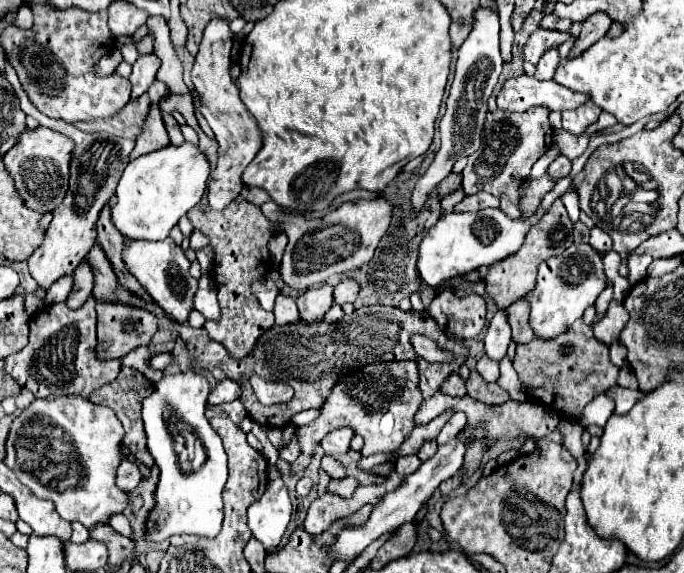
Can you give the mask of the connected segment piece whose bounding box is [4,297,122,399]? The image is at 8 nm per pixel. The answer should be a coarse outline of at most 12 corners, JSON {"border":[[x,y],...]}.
{"border":[[66,303],[36,313],[28,345],[4,371],[36,399],[114,381],[96,357],[96,311]]}

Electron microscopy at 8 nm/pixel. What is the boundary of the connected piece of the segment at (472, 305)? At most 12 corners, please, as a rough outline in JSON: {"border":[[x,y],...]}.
{"border":[[450,289],[432,299],[428,313],[444,333],[464,341],[484,329],[480,295],[460,299]]}

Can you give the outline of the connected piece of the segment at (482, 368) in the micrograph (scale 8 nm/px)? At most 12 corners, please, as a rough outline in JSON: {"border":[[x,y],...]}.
{"border":[[484,355],[478,361],[478,373],[484,381],[500,377],[498,363]]}

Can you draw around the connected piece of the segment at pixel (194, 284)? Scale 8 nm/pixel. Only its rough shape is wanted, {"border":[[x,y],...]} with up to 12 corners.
{"border":[[126,241],[124,261],[152,301],[188,323],[198,279],[184,251]]}

